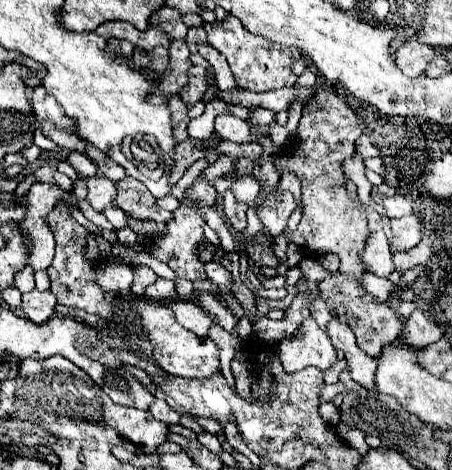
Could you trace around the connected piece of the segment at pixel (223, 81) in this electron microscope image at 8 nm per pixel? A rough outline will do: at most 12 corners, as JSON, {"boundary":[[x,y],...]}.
{"boundary":[[200,45],[198,53],[214,67],[222,91],[238,89],[226,59],[214,47]]}

